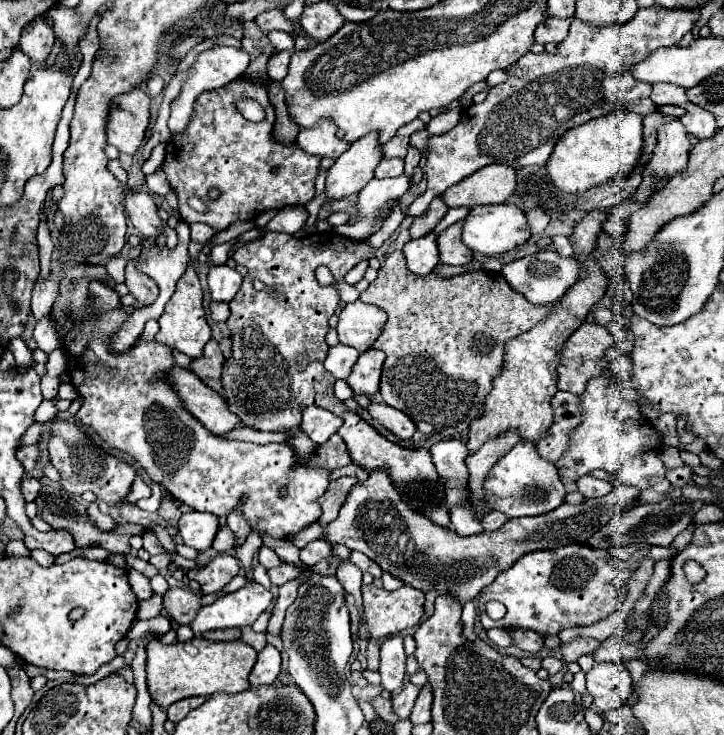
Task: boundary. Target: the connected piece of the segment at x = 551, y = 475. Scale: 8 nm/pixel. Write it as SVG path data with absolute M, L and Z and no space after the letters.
M523 440L489 470L485 490L489 494L489 510L501 510L509 518L547 514L561 506L567 496L565 486L557 474L557 468L553 464L547 464L537 454L535 444L527 444Z

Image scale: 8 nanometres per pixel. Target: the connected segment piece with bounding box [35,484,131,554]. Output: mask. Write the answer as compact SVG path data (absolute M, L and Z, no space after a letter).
M43 484L43 490L41 494L37 496L37 508L39 508L39 514L43 516L43 520L51 526L51 528L63 528L63 530L69 530L71 536L75 538L75 544L79 548L105 548L113 554L127 554L131 550L129 546L129 534L127 532L117 532L115 528L113 530L101 530L97 528L91 520L89 520L89 514L87 514L87 506L83 502L73 502L73 500L67 500L67 490L63 490L61 486L57 484Z

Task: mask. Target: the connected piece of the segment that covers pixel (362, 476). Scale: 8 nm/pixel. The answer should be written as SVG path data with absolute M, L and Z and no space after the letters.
M351 462L347 468L340 468L335 470L335 477L330 477L330 479L337 479L341 476L355 476L359 482L365 482L369 474L367 474L367 472L365 472L361 466L357 466L357 464L353 464L353 462Z

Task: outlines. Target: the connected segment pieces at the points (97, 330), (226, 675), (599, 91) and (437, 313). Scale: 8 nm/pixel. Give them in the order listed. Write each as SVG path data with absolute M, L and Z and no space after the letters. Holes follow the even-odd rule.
M63 278L59 282L59 298L57 302L53 304L53 310L51 310L51 318L55 320L57 324L57 332L59 332L59 338L61 338L61 344L63 344L63 350L65 350L65 356L67 356L67 374L71 378L71 384L75 386L75 390L79 392L79 398L83 400L79 412L77 412L77 422L93 432L97 432L101 436L103 442L107 442L111 448L119 450L119 452L125 452L131 460L135 460L145 472L147 476L157 482L165 492L169 492L173 498L177 498L177 502L181 504L187 504L191 506L193 510L199 510L199 512L211 512L215 516L227 516L227 512L231 512L231 508L237 508L241 506L243 508L243 516L247 516L247 522L253 526L253 524L259 524L261 530L265 530L267 534L275 536L275 538L289 538L293 536L295 532L299 532L299 528L315 522L319 516L321 516L321 506L317 502L317 498L325 492L327 484L329 484L329 472L323 470L323 468L303 468L303 466L297 466L297 456L295 452L287 446L287 444L253 444L253 442L241 442L241 440L229 440L229 438L221 438L221 436L215 436L211 434L195 416L191 416L191 412L185 408L183 400L179 398L177 390L173 388L173 384L167 380L165 372L175 368L175 358L173 358L173 350L171 346L167 344L157 344L155 340L135 340L135 344L131 348L127 348L125 352L113 352L111 350L111 338L123 328L125 320L131 316L131 312L127 312L123 306L117 306L113 310L95 310L93 308L93 300L89 298L89 278ZM287 486L287 494L283 496L281 494L281 488Z
M153 638L147 644L147 688L155 704L167 710L173 702L189 696L211 696L215 692L237 694L249 688L247 676L253 670L257 652L236 640L232 642L213 642L207 638L193 638L187 642L163 644Z
M655 4L651 8L637 10L637 14L629 22L615 26L591 26L579 18L573 18L567 38L557 46L553 56L539 56L527 52L523 58L519 58L513 64L513 68L507 70L509 80L505 84L493 86L481 104L471 104L469 108L465 108L461 112L459 124L451 132L433 136L433 140L429 140L431 156L427 158L425 164L425 176L429 188L435 190L437 194L443 194L449 186L461 182L463 178L471 176L473 172L489 164L507 164L511 168L545 164L555 144L567 130L585 124L591 118L611 114L619 110L621 104L649 98L651 84L633 78L631 68L641 60L645 60L655 50L665 48L669 44L677 44L683 38L683 34L691 30L697 16L699 12L675 12L675 10L659 8Z
M393 252L393 254L387 256L383 266L379 268L379 276L375 278L375 282L369 284L369 288L365 292L361 292L359 300L367 302L367 304L375 304L375 306L379 306L381 310L387 312L387 324L385 324L381 336L377 338L377 342L373 344L373 348L383 350L387 354L387 360L383 364L383 376L381 376L381 396L383 396L383 400L389 406L405 412L417 424L419 432L423 432L427 436L441 434L443 438L457 438L463 430L469 428L471 420L477 420L477 418L483 416L483 406L485 406L487 392L491 392L491 382L501 374L503 364L505 364L505 344L507 344L507 340L517 338L519 334L531 330L541 320L545 320L551 314L551 310L555 308L553 304L531 304L531 302L527 302L519 292L515 292L507 284L507 280L499 272L485 270L485 272L471 272L471 274L461 274L461 276L453 276L453 278L437 278L435 274L411 276L411 272L407 272L407 266L405 266L405 260L403 260L403 252Z

